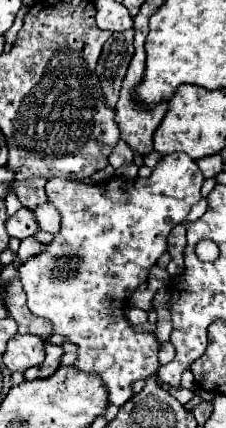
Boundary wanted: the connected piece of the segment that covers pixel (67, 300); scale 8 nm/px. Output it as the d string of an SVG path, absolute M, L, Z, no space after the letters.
M183 152L167 154L159 160L149 178L113 178L103 184L83 184L77 180L51 178L45 186L49 202L61 212L61 230L47 246L47 252L29 258L19 268L19 278L27 294L27 306L35 316L47 318L55 334L77 344L77 368L99 374L109 388L109 402L123 406L135 392L133 382L145 380L159 368L159 342L151 332L135 332L125 320L127 292L137 290L147 280L147 272L167 250L169 232L185 220L191 206L201 200L203 176L195 160Z

